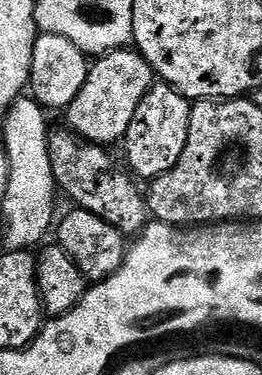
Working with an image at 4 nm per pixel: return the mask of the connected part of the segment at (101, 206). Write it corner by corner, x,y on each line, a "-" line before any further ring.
62,126
61,129
52,129
49,134
48,150
51,153
52,174
57,182
58,189
73,200
76,207
81,207
96,217
103,218
109,225
114,225
121,234
127,238
133,238
144,231
149,222
148,203
136,186
134,177
124,168
117,164
106,152
102,145
93,145
72,129

